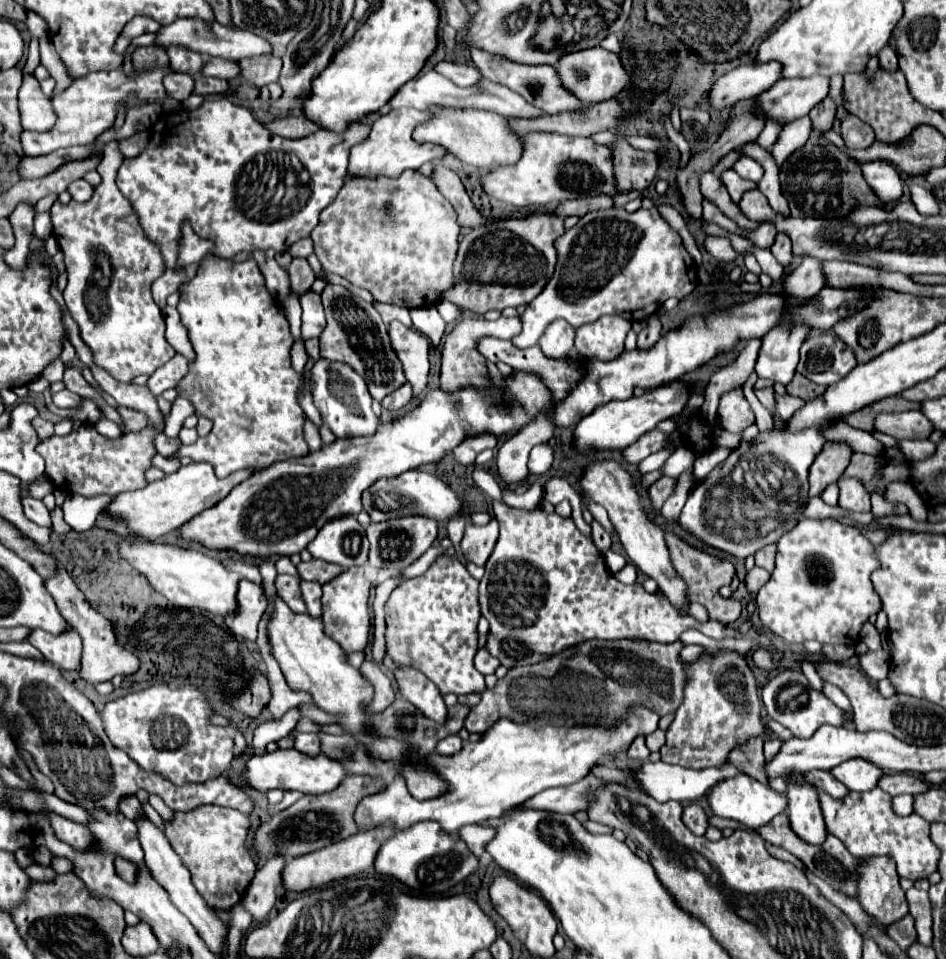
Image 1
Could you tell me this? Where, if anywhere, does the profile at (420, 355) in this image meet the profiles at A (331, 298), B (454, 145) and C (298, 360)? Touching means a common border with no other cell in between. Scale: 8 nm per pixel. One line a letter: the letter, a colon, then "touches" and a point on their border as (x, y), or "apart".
A: touches (395, 353)
B: apart
C: apart

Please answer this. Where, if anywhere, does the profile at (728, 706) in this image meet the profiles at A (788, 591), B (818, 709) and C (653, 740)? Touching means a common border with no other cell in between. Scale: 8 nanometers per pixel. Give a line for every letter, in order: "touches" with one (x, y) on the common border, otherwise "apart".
A: apart
B: touches (761, 699)
C: touches (665, 741)

